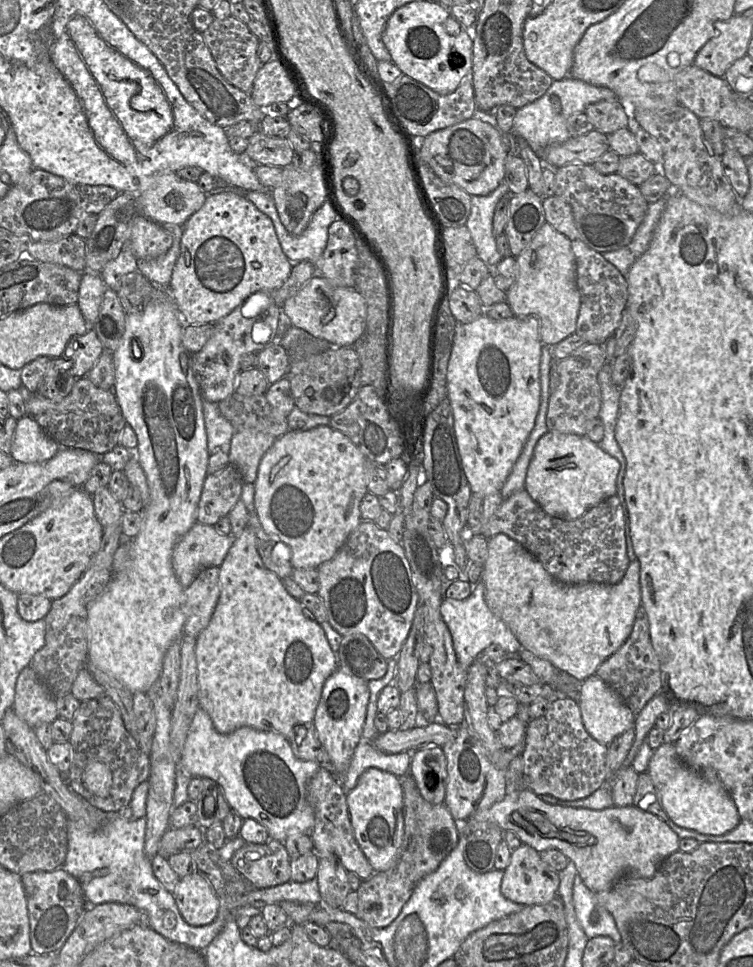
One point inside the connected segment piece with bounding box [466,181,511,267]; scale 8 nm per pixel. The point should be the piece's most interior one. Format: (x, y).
(480, 221)

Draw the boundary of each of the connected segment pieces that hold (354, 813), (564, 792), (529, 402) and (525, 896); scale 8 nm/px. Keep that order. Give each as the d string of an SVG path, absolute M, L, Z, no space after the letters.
M375 767L368 768L359 776L356 786L346 794L346 803L355 840L374 872L390 869L395 864L404 838L401 779L390 772Z
M556 696L551 700L547 712L530 720L525 730L523 759L523 784L536 795L551 795L561 800L584 799L608 781L607 745L601 744L586 731L577 698Z
M481 315L472 323L461 324L461 326L456 327L452 352L447 367L447 398L452 408L454 432L462 468L469 483L471 492L473 494L493 494L501 491L535 426L536 417L541 403L540 361L544 344L539 335L538 321L533 317L513 316L508 319L495 320L486 315Z
M526 844L511 853L501 882L501 894L508 900L524 906L541 905L558 896L559 874L552 871L540 857L540 852Z

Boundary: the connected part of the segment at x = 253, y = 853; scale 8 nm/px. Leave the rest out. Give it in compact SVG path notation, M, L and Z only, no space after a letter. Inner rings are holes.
M270 839L263 844L245 842L230 862L255 889L264 889L290 881L290 857L283 842Z

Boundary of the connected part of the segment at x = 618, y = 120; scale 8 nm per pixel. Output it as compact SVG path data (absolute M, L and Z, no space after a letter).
M618 98L590 104L584 113L594 129L606 135L628 127L628 116Z

